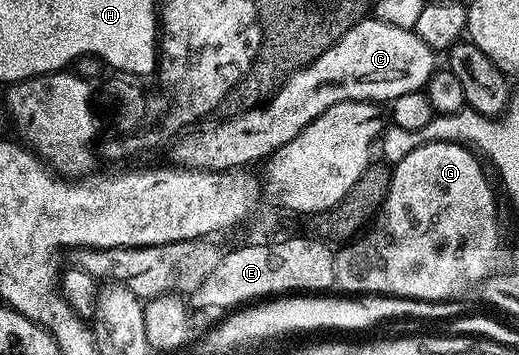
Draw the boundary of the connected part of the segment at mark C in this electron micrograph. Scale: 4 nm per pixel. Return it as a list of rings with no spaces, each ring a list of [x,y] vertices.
[[[382,20],[378,24],[361,24],[361,27],[354,29],[349,36],[346,36],[338,48],[327,52],[326,56],[318,54],[311,62],[310,71],[294,76],[281,96],[266,107],[266,112],[254,112],[253,115],[247,115],[243,120],[237,120],[235,123],[222,127],[221,131],[206,133],[203,142],[198,144],[197,160],[217,164],[220,170],[227,170],[227,168],[234,170],[237,169],[240,161],[246,160],[246,157],[269,152],[273,145],[281,144],[283,140],[290,140],[294,132],[300,134],[318,115],[328,110],[334,103],[344,100],[392,102],[398,96],[409,92],[423,91],[436,71],[434,57],[436,57],[434,48],[419,37],[414,30],[388,25]]]

